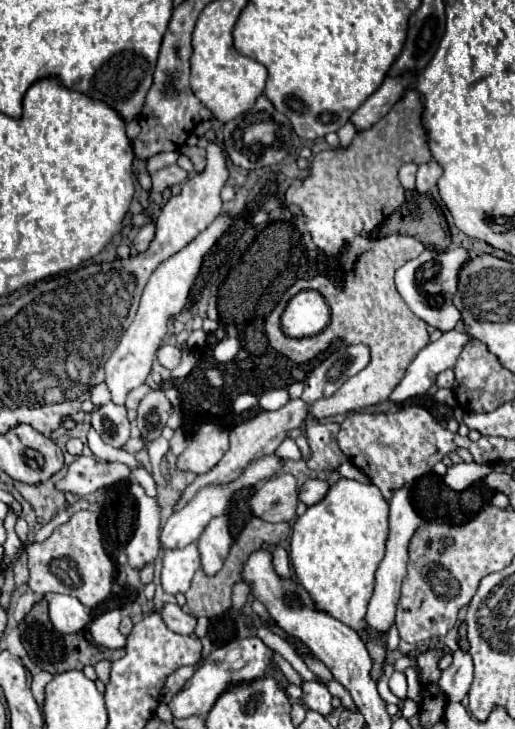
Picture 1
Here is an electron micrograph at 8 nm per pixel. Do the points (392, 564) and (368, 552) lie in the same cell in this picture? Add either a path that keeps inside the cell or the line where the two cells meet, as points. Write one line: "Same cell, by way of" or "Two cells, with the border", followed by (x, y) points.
Two cells, with the border (384, 640), (379, 634), (367, 629), (364, 618), (374, 591), (376, 570), (384, 559), (385, 543), (388, 535), (389, 501)

